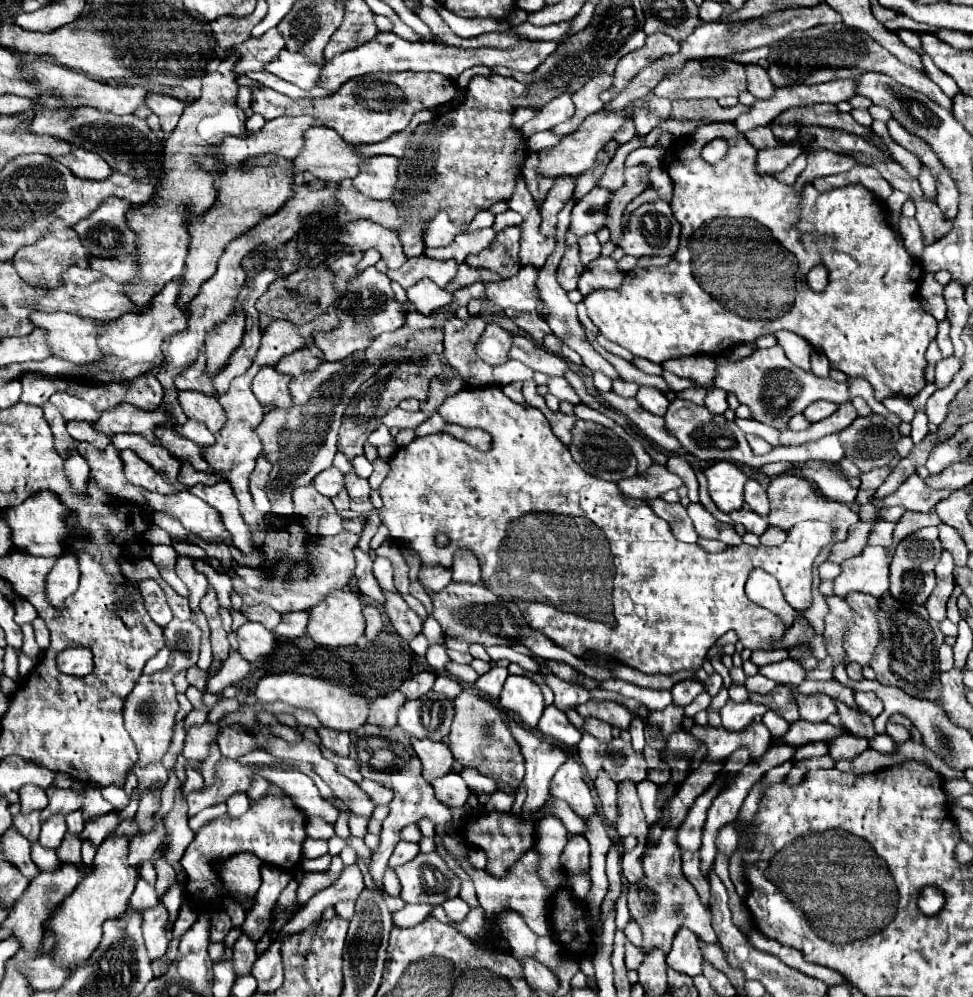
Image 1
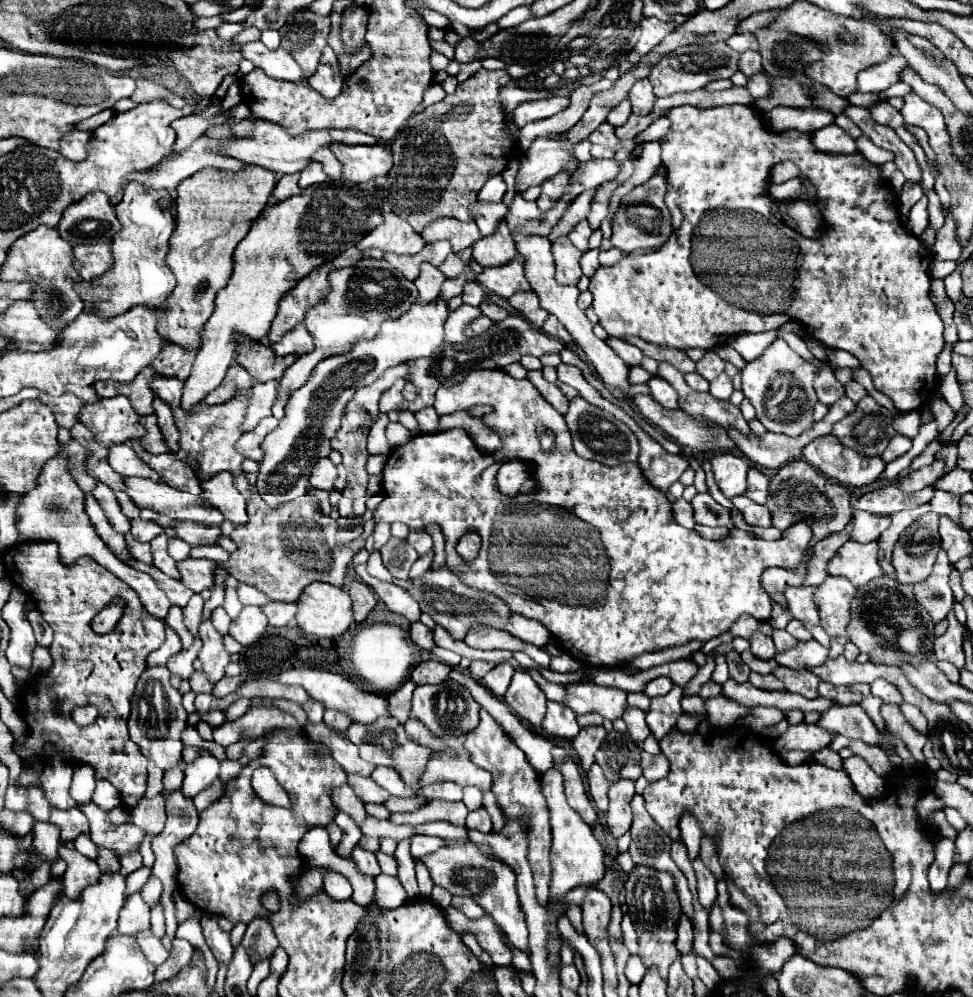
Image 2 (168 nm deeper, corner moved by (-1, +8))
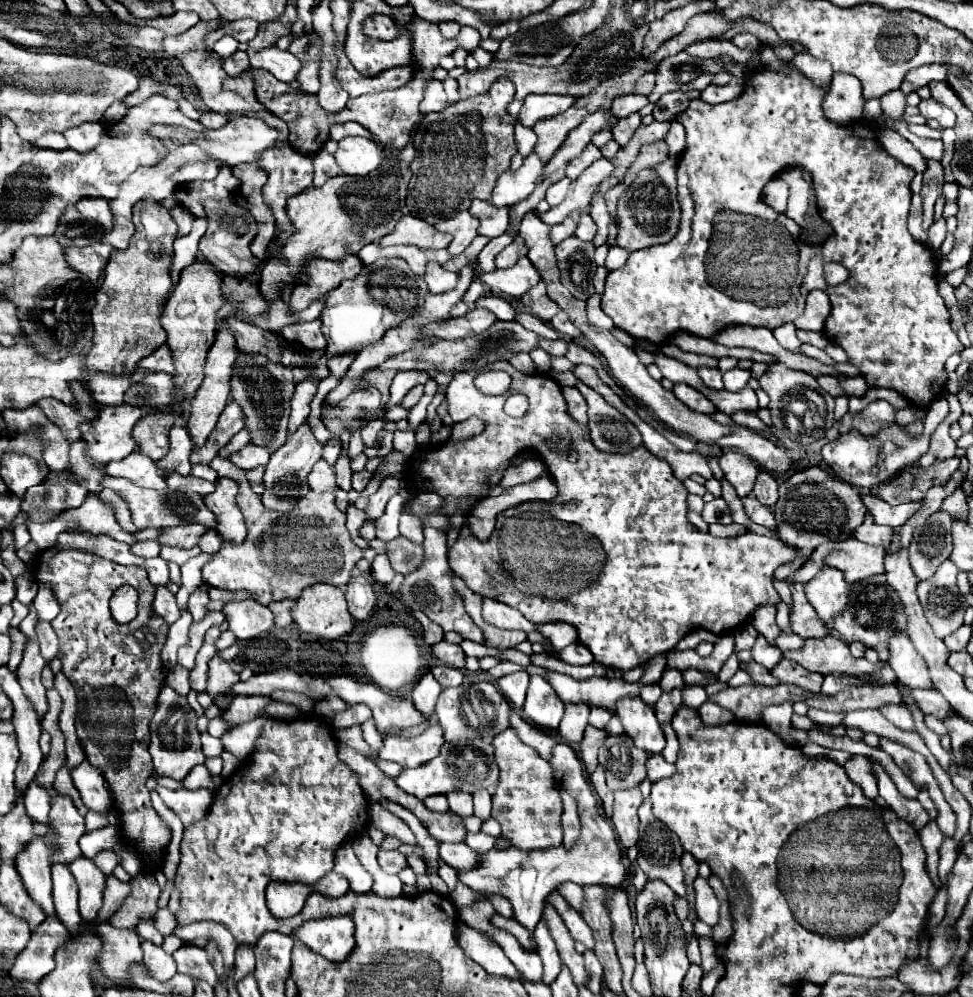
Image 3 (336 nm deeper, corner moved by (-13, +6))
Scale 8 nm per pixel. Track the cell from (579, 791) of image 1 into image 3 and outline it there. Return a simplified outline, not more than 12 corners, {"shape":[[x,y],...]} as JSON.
{"shape":[[554,747],[558,785],[578,801],[574,851],[490,849],[460,883],[502,895],[536,927],[558,885],[626,877],[614,829],[582,763]]}

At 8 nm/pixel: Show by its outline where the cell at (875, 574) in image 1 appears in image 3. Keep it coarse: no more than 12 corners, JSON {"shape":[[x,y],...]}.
{"shape":[[852,537],[838,543],[826,565],[848,583],[884,573],[882,547]]}

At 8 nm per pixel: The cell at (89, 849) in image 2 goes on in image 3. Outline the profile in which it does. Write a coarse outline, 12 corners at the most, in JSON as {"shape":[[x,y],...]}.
{"shape":[[100,851],[94,857],[94,863],[112,875],[118,865],[114,851]]}

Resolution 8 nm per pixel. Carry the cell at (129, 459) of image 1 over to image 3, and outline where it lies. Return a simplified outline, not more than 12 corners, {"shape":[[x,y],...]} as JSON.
{"shape":[[134,451],[110,461],[106,473],[124,477],[138,487],[166,489],[158,465]]}

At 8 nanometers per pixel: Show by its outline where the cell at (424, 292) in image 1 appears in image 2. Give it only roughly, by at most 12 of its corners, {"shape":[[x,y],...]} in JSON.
{"shape":[[422,263],[414,283],[420,299],[430,303],[440,295],[446,275]]}

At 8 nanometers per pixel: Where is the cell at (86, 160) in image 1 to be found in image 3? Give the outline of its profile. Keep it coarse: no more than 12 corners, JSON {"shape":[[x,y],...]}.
{"shape":[[82,123],[64,133],[68,147],[92,151],[104,129],[100,123]]}

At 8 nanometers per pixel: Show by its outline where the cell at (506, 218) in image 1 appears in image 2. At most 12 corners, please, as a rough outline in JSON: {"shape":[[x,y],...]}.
{"shape":[[474,201],[470,215],[482,235],[492,235],[506,215],[504,203]]}

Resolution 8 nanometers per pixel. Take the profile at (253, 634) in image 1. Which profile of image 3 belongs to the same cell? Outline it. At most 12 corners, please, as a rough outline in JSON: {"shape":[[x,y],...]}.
{"shape":[[230,601],[222,611],[236,639],[274,625],[258,601]]}

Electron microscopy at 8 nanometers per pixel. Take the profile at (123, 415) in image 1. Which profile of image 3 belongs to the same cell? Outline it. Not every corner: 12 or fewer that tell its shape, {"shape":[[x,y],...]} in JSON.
{"shape":[[102,407],[82,423],[90,459],[106,465],[138,447],[140,407]]}

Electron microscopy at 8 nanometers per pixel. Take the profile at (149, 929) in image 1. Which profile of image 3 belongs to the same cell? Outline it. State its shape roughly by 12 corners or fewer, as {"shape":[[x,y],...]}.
{"shape":[[142,941],[144,963],[158,981],[176,975],[176,961],[162,945]]}

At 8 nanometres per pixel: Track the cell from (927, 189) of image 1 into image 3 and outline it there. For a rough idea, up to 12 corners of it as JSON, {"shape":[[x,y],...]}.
{"shape":[[946,221],[928,229],[928,245],[940,249],[946,237]]}

